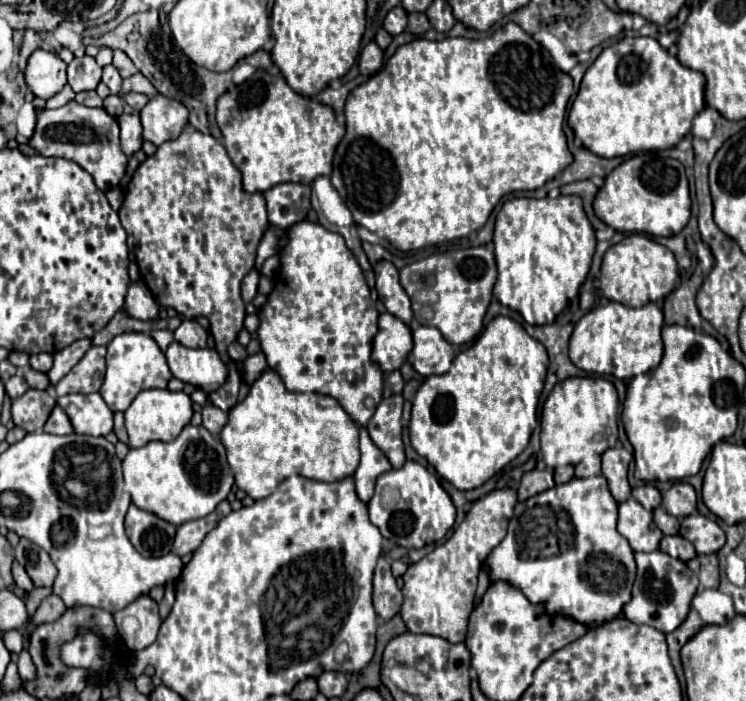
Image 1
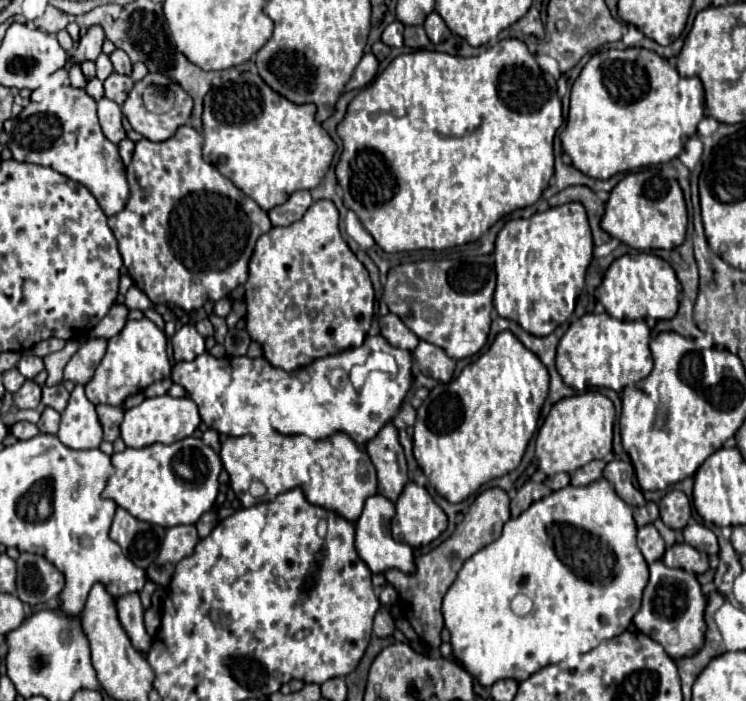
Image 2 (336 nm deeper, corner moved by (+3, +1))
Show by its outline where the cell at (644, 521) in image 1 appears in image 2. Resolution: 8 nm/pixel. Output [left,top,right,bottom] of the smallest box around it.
[638,524,666,564]

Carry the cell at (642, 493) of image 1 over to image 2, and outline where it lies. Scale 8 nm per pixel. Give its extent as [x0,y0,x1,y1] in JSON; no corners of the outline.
[634,503,659,526]

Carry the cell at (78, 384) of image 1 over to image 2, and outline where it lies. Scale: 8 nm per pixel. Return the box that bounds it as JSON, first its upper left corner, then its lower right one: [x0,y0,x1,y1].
[64,340,106,386]

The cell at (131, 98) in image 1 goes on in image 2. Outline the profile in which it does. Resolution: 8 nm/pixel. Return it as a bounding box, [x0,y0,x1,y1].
[104,72,134,106]

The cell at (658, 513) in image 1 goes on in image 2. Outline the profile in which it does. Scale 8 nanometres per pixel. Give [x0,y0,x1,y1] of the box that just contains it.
[654,518,684,546]

